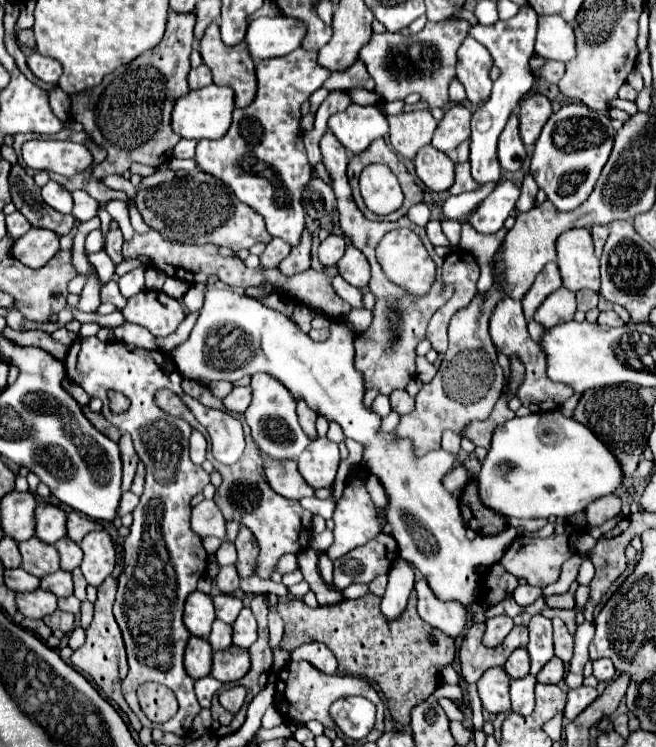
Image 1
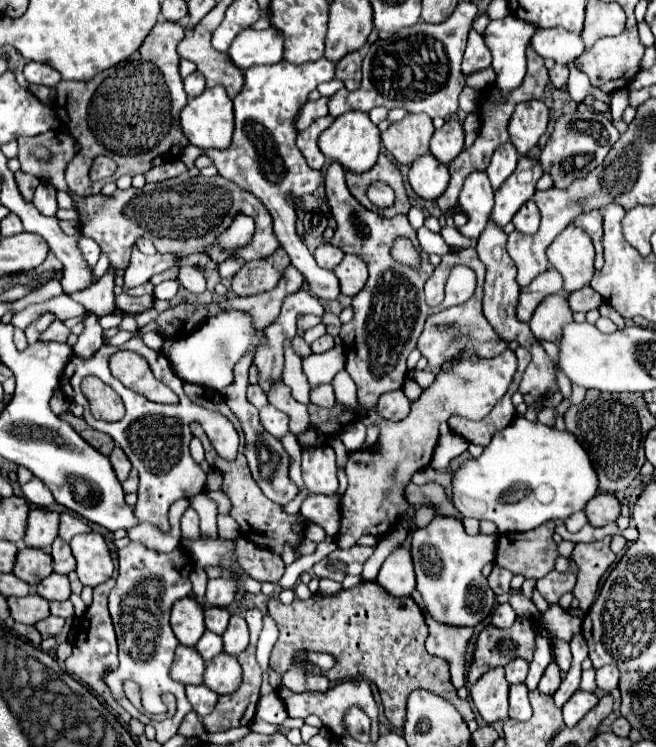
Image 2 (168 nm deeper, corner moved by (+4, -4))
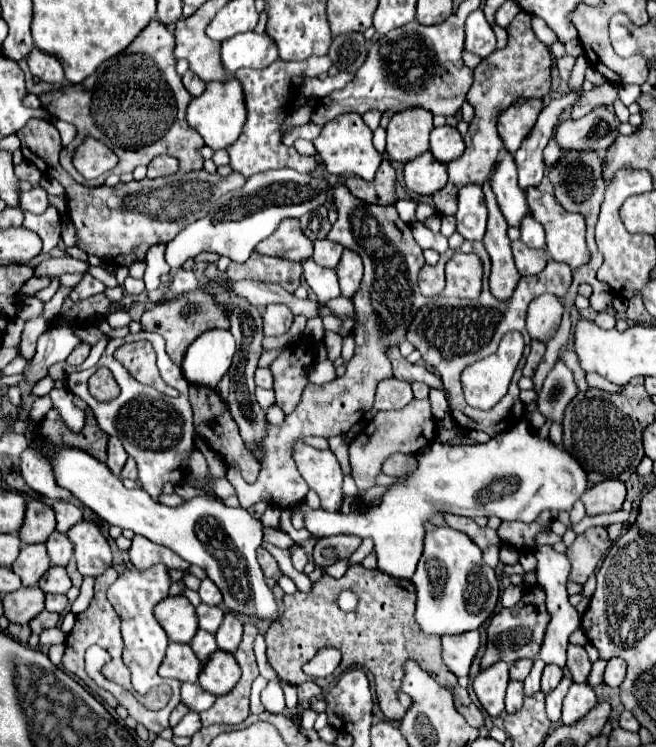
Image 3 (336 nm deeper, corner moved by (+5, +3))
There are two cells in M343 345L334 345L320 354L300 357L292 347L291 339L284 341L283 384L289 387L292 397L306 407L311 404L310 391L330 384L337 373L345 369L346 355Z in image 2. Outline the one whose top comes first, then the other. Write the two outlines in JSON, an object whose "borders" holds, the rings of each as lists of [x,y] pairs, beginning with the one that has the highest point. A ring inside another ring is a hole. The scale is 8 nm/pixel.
{"borders":[[[[291,339],[284,341],[284,371],[283,371],[283,384],[289,387],[292,397],[296,401],[303,403],[306,407],[311,404],[310,401],[310,383],[308,378],[304,375],[302,369],[302,359],[296,354],[292,347]]],[[[334,345],[320,354],[311,353],[301,357],[304,375],[308,378],[310,389],[316,390],[323,384],[330,384],[337,373],[345,369],[346,355],[343,345]]]]}

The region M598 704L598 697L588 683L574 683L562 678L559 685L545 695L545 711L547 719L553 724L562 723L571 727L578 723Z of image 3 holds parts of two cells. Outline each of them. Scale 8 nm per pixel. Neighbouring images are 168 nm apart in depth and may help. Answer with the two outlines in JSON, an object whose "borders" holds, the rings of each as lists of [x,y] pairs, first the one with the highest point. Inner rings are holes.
{"borders":[[[[563,677],[555,690],[545,695],[545,711],[547,719],[553,724],[561,723],[563,699],[565,699],[565,695],[567,695],[572,683],[572,680]]],[[[572,683],[562,703],[562,720],[564,726],[571,727],[578,723],[598,704],[598,697],[588,683]]]]}

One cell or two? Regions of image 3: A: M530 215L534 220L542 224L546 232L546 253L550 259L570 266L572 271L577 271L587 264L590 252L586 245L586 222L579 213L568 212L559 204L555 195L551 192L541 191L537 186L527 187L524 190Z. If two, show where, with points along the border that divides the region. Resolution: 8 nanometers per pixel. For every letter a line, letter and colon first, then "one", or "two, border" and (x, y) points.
A: one

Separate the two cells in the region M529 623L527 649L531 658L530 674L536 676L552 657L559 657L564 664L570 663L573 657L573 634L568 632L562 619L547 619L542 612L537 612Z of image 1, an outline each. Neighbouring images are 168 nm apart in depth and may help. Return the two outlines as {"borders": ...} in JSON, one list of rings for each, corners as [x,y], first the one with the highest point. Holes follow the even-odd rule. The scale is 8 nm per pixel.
{"borders":[[[[537,612],[527,626],[529,630],[528,652],[531,658],[530,674],[537,675],[542,667],[555,657],[553,648],[553,626],[542,612]]],[[[553,617],[551,623],[555,657],[559,657],[564,664],[568,664],[573,657],[573,634],[568,632],[564,621],[559,617]]]]}

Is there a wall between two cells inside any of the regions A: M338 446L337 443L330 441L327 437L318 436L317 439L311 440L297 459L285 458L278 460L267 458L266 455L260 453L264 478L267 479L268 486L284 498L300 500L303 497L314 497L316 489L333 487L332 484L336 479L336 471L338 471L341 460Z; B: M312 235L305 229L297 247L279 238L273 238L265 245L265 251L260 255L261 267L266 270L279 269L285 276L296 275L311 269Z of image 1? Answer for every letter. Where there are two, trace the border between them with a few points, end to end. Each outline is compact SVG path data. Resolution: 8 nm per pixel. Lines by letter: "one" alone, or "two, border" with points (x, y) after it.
A: two, border (296, 459), (296, 467), (299, 474), (314, 490)
B: two, border (293, 248), (278, 264), (277, 268)

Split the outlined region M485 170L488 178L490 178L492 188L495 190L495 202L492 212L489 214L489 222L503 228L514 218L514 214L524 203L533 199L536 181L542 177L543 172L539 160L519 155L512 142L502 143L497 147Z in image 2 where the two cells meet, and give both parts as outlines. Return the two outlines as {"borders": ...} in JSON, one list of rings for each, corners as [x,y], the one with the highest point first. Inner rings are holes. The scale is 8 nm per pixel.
{"borders":[[[[512,142],[502,143],[492,154],[489,165],[485,168],[493,190],[499,188],[503,181],[506,181],[518,164],[521,155],[518,154]]],[[[521,156],[514,173],[495,189],[495,202],[489,222],[503,228],[511,221],[518,209],[533,199],[536,181],[542,177],[542,173],[539,160]]]]}

